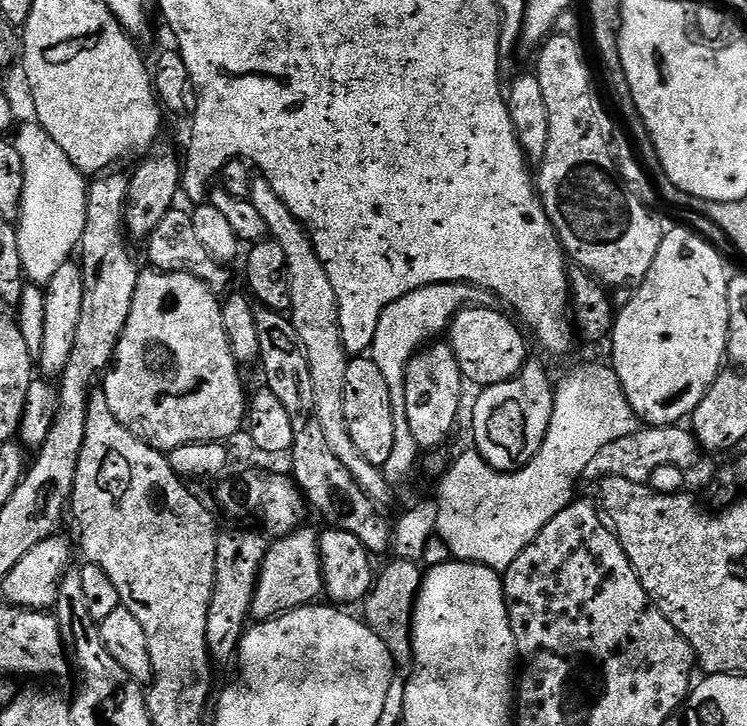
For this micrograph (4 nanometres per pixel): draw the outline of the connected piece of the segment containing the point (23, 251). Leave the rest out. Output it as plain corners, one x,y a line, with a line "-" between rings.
38,123
21,124
15,129
14,143
18,154
22,154
24,167
24,185
20,199
20,219
16,228
20,261
24,267
25,277
33,285
43,286
54,278
58,266
73,259
74,253
80,247
82,230
86,226
86,198
88,197
89,181
85,173
80,172
70,158
66,158
66,150
46,134
46,130

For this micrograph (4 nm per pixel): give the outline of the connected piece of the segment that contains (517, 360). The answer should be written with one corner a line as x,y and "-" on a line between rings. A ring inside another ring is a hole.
469,306
452,317
446,333
461,377
472,384
487,386
512,380
529,363
528,344
521,325
511,315
503,316
493,306

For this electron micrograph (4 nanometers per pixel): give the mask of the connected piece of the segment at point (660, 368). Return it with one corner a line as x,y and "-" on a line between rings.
668,228
664,233
662,242
658,246
658,254
654,254
654,262
650,270
645,274
644,279
639,281
636,293
632,296
632,301
624,309
615,313
615,324
612,327
610,343
612,342
611,367
616,376
620,379
622,390
634,410
634,414
645,425
653,428
666,427
668,425
679,425
691,417
692,411
702,402
702,398
710,390
710,386
716,381
716,376
721,368
726,364
726,353
728,350
728,281
730,271
724,265
724,260
720,257
720,252
712,244
707,244
700,236
695,236
692,232
687,232
684,228

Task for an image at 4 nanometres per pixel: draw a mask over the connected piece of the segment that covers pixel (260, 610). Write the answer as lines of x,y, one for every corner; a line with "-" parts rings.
301,526
288,536
281,536
271,541
268,553
260,567
260,577
252,599
253,621
273,620
284,612
296,608
309,607
319,596
323,597
324,571
320,557
320,532
317,529

